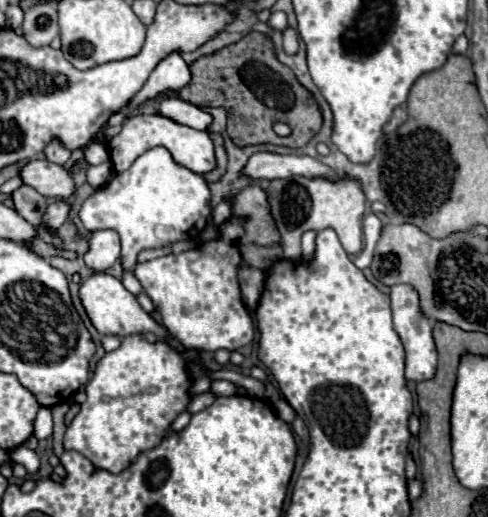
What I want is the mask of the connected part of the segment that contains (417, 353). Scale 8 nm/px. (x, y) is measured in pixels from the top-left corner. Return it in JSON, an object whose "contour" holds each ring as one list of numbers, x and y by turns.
{"contour":[[392,285,390,287,390,301,392,301,392,315,394,315,394,329,400,335,400,341,406,351,406,379,410,381,424,381,432,379,436,373,436,347,432,339,432,319,420,313,420,297,412,285]]}

